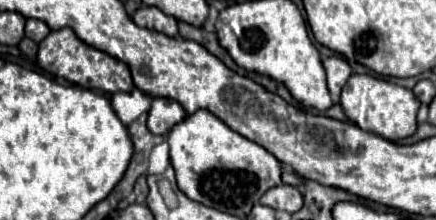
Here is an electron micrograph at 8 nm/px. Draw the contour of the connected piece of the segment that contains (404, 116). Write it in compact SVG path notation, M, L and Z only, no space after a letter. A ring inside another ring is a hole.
M352 75L342 89L340 95L340 105L348 119L356 123L360 129L380 135L388 141L398 141L404 137L414 135L418 123L416 123L416 113L420 109L420 101L414 97L414 93L406 87L388 83L384 79L376 79L372 75Z

